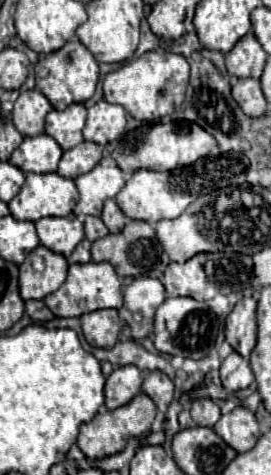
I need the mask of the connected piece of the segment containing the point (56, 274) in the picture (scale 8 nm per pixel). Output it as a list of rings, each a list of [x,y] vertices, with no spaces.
[[[37,246],[35,254],[45,260],[45,268],[33,270],[31,258],[19,266],[19,294],[23,300],[43,300],[47,294],[55,292],[67,278],[67,260],[61,254],[51,252],[45,246]]]

